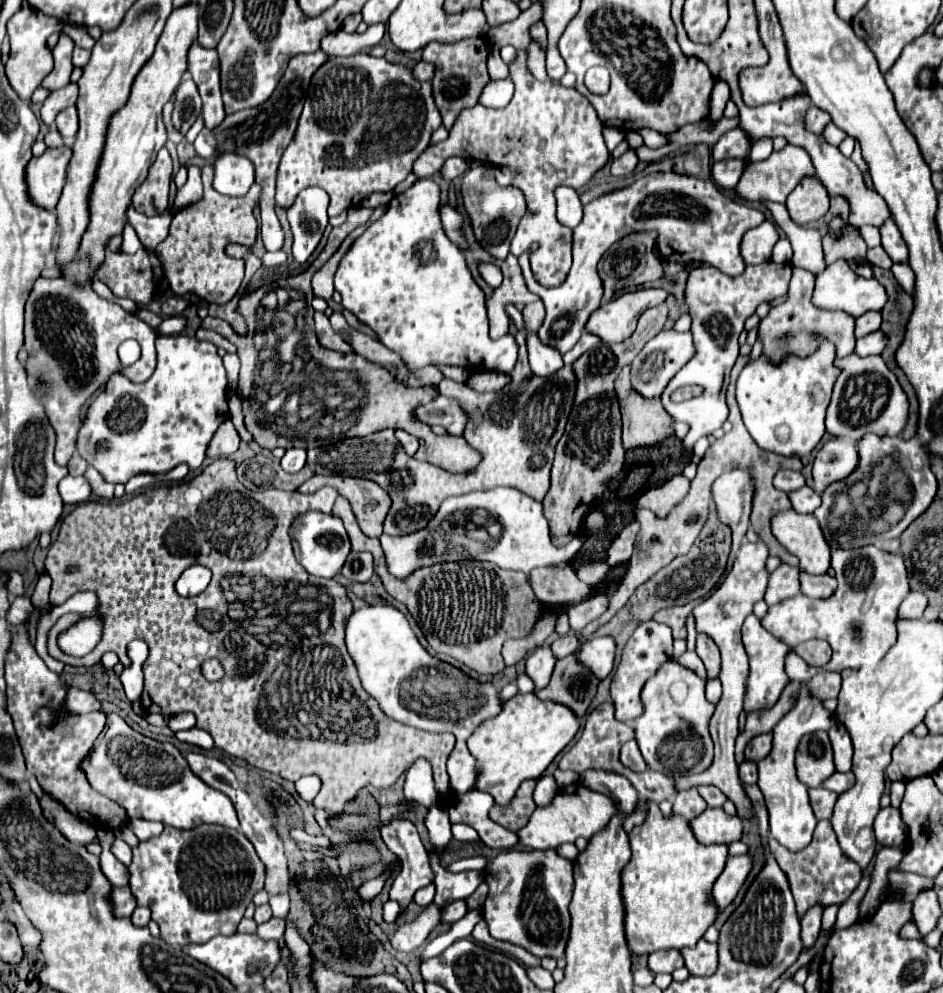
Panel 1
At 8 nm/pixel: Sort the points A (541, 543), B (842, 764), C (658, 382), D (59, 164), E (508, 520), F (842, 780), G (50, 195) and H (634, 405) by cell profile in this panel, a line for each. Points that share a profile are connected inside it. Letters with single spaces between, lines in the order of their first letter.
A E
B
C
D G
F
H

